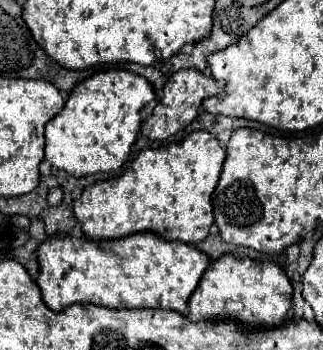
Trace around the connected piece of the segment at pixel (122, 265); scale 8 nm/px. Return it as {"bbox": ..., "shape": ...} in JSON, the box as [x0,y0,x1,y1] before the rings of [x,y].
{"bbox":[36,233,210,313],"shape":[[[136,233],[130,237],[114,239],[114,241],[88,241],[78,239],[70,241],[68,237],[48,239],[38,249],[40,275],[36,279],[44,303],[52,311],[62,311],[72,303],[94,303],[108,309],[170,309],[184,313],[188,307],[188,299],[198,287],[206,267],[210,265],[210,257],[196,247],[190,247],[180,241],[164,241],[154,233]]]}

